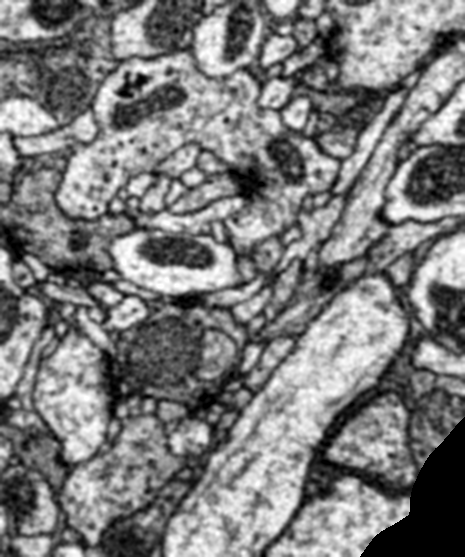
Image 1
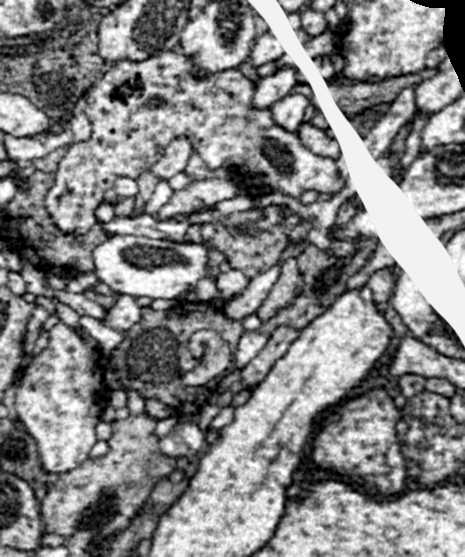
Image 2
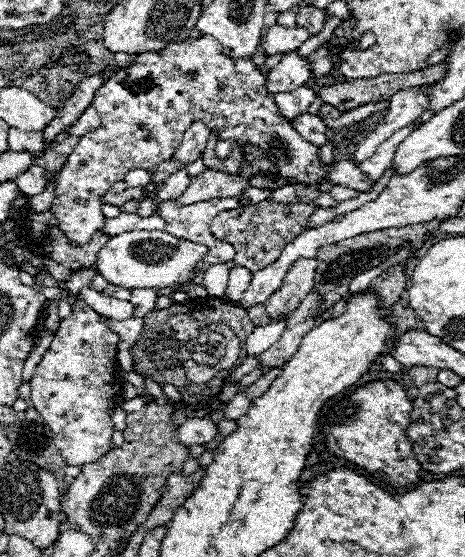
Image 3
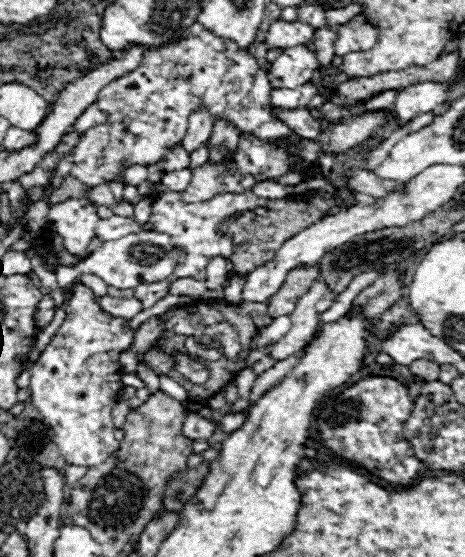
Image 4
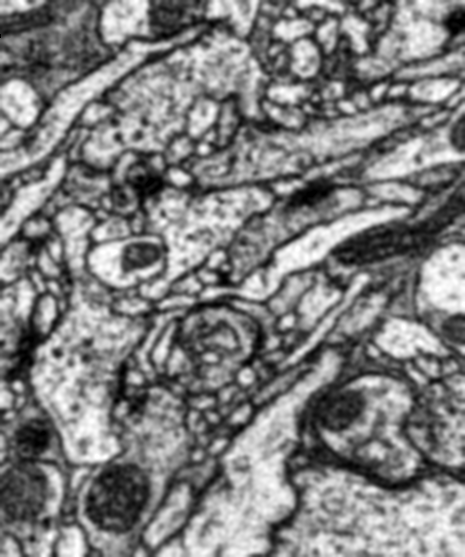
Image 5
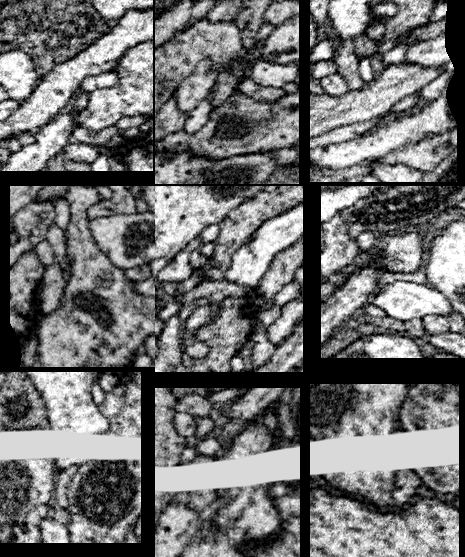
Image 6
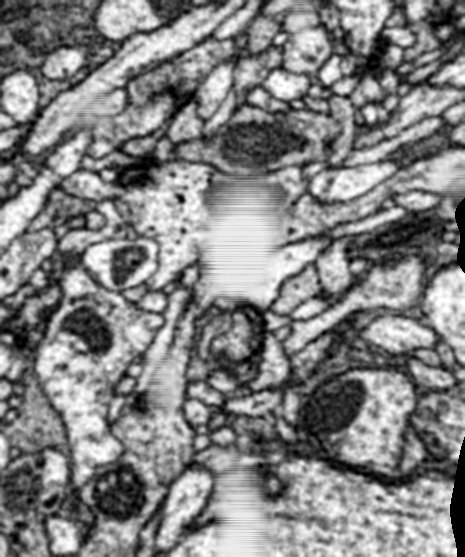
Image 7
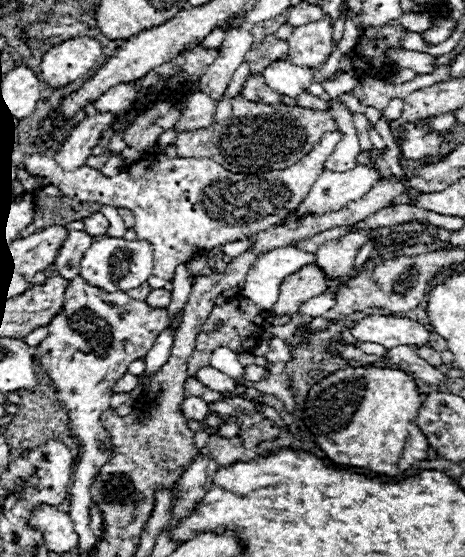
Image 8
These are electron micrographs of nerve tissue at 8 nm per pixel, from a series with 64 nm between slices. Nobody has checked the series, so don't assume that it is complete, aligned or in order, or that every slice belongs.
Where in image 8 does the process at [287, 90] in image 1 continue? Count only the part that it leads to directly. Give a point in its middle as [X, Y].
[309, 46]

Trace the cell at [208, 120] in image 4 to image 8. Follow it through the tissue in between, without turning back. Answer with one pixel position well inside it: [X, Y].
[238, 43]

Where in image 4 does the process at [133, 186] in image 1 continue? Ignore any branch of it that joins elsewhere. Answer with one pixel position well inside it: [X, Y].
[134, 176]

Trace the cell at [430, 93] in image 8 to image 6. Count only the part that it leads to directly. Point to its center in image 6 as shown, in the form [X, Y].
[242, 127]

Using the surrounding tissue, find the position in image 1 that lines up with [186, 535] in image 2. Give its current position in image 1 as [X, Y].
[198, 529]

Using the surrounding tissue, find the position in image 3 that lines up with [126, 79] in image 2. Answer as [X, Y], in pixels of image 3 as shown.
[138, 73]

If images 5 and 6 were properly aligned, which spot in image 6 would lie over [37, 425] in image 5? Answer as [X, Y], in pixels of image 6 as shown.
[21, 396]

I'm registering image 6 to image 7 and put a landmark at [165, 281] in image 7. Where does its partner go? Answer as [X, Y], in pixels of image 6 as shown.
[156, 267]

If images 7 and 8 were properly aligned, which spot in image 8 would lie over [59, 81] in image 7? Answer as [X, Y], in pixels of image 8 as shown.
[59, 81]

